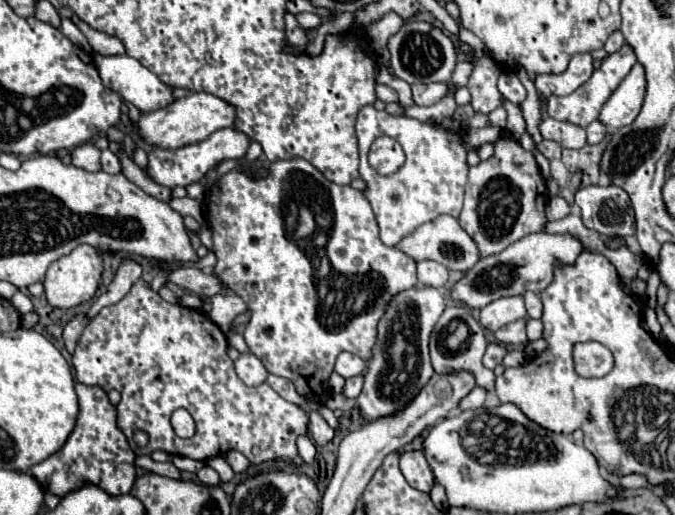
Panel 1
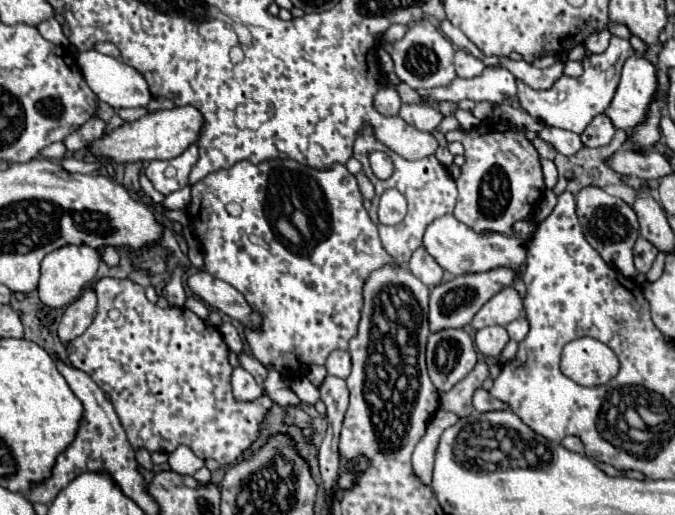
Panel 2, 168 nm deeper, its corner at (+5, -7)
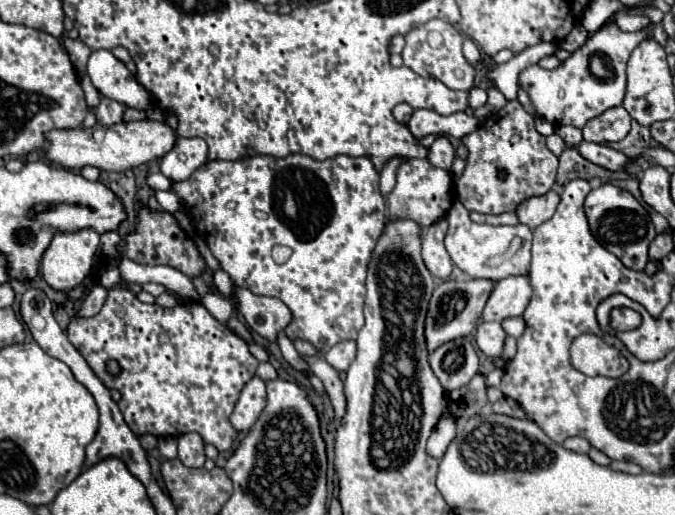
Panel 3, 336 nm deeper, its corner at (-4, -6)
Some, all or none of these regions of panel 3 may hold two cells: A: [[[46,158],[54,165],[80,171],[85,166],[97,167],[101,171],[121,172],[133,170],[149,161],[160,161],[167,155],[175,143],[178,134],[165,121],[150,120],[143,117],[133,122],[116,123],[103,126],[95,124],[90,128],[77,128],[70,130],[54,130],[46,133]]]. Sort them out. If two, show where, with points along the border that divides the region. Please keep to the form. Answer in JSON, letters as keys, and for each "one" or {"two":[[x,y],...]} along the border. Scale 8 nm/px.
{"A":"one"}

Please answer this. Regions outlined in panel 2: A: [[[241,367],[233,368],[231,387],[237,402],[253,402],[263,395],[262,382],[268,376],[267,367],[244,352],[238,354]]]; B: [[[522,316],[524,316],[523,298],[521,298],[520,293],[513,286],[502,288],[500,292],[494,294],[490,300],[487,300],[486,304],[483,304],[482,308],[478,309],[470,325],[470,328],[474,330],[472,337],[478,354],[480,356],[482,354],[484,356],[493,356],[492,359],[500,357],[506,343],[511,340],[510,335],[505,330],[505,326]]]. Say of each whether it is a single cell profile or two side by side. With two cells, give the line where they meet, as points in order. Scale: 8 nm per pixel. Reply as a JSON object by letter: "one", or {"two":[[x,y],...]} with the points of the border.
{"A":{"two":[[241,367],[251,375],[261,382]]},"B":{"two":[[504,327],[495,324],[474,331]]}}

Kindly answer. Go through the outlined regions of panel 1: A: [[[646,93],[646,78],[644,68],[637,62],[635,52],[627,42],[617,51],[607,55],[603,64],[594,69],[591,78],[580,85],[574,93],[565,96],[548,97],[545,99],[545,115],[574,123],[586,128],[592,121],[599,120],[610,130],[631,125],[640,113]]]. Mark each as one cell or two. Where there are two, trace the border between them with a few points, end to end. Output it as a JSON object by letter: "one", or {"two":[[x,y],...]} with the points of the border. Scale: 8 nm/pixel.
{"A":{"two":[[637,62],[604,101],[598,112],[598,119]]}}

